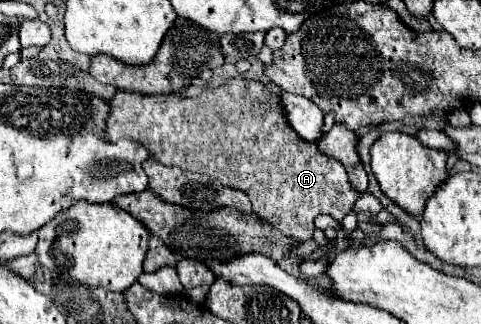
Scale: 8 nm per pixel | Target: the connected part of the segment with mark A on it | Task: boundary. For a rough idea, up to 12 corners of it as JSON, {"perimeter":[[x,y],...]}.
{"perimeter":[[231,78],[117,92],[109,142],[243,190],[299,242],[359,198],[341,162]]}

